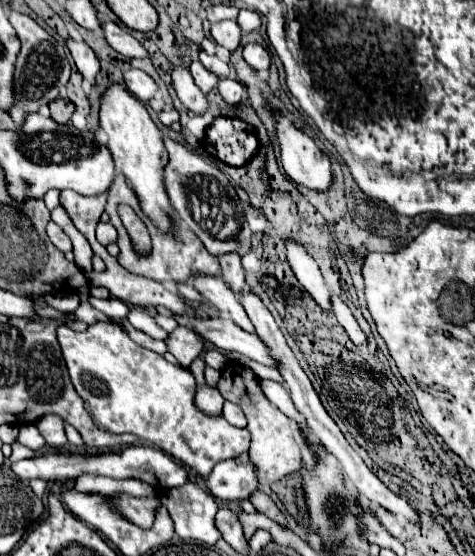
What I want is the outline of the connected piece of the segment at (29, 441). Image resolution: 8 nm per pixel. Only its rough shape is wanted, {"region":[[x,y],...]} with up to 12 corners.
{"region":[[32,423],[20,427],[18,441],[32,451],[44,449],[44,437]]}

